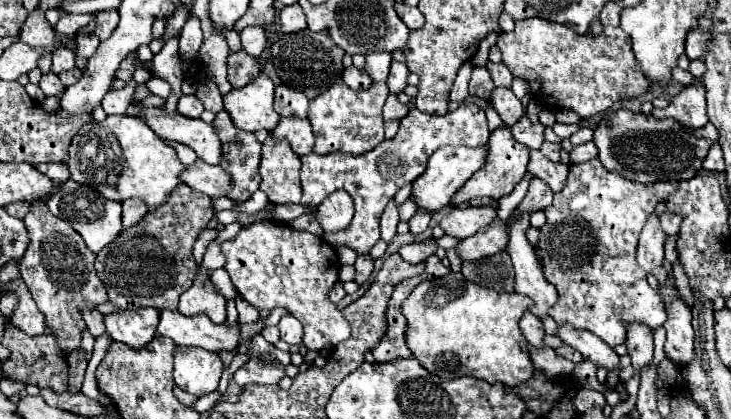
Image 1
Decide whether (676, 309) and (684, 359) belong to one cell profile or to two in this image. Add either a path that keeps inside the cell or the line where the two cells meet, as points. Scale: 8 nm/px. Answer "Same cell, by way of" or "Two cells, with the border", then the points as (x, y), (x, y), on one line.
Same cell, by way of (683, 346)

